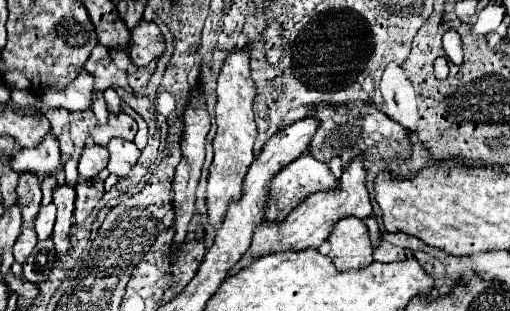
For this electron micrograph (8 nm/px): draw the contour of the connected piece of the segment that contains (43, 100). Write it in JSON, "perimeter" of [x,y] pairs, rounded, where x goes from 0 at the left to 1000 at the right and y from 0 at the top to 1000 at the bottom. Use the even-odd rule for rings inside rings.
{"perimeter":[[[167,222],[155,228],[155,248],[131,286],[84,286],[76,299],[76,350],[92,363],[100,344],[124,344],[135,357],[167,357],[178,344],[182,299],[182,241]]]}

